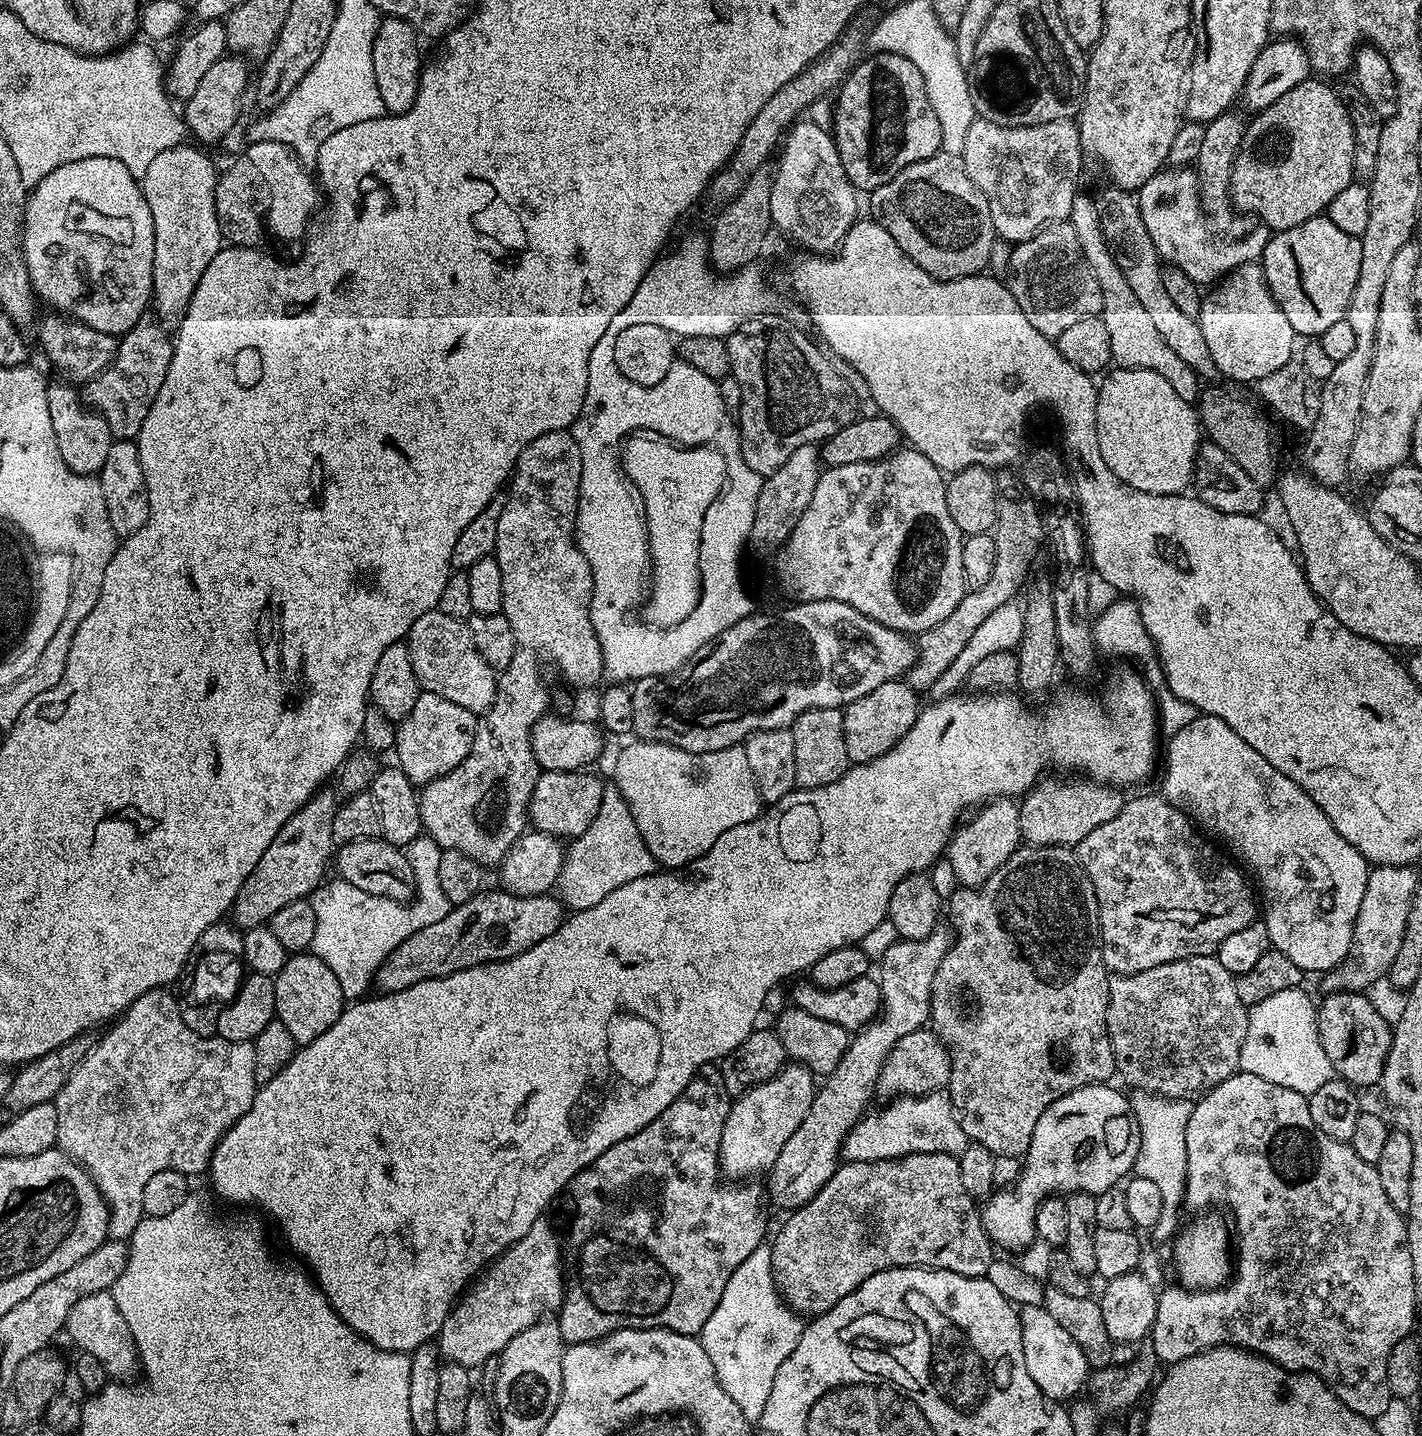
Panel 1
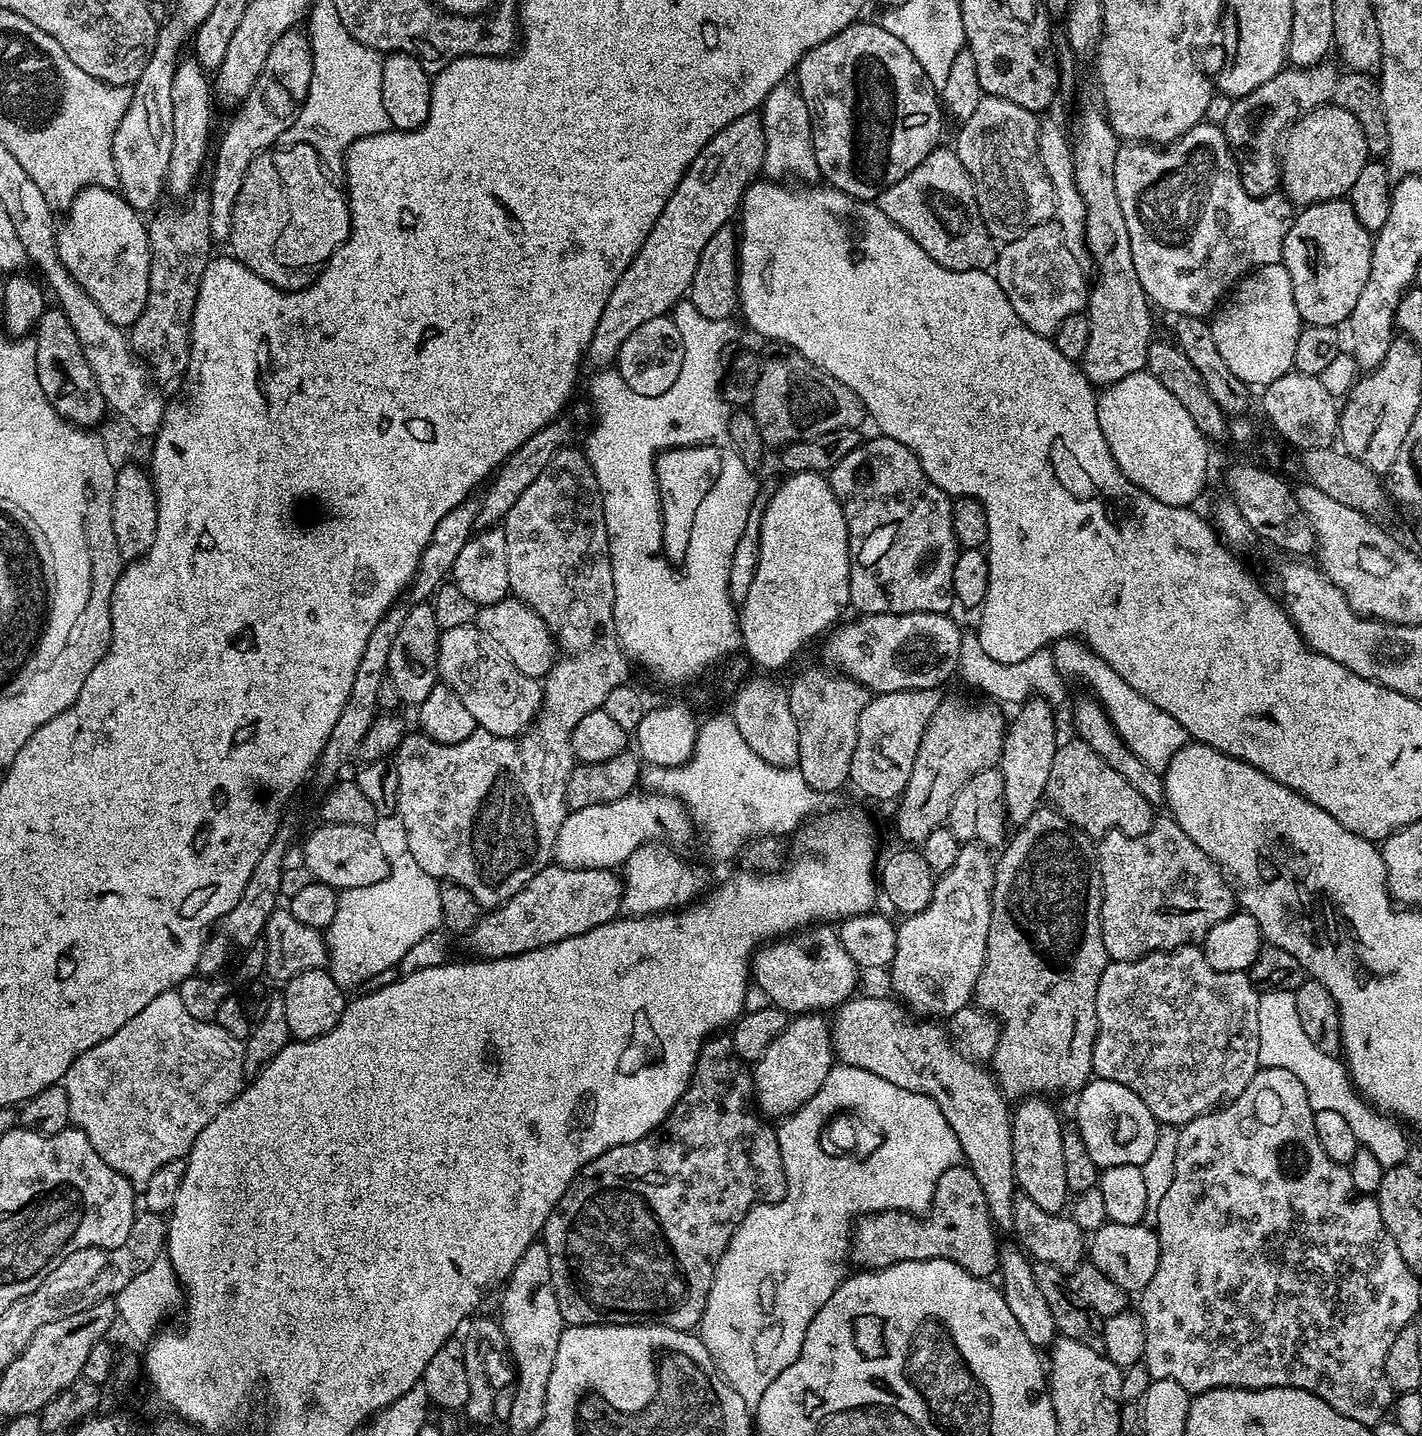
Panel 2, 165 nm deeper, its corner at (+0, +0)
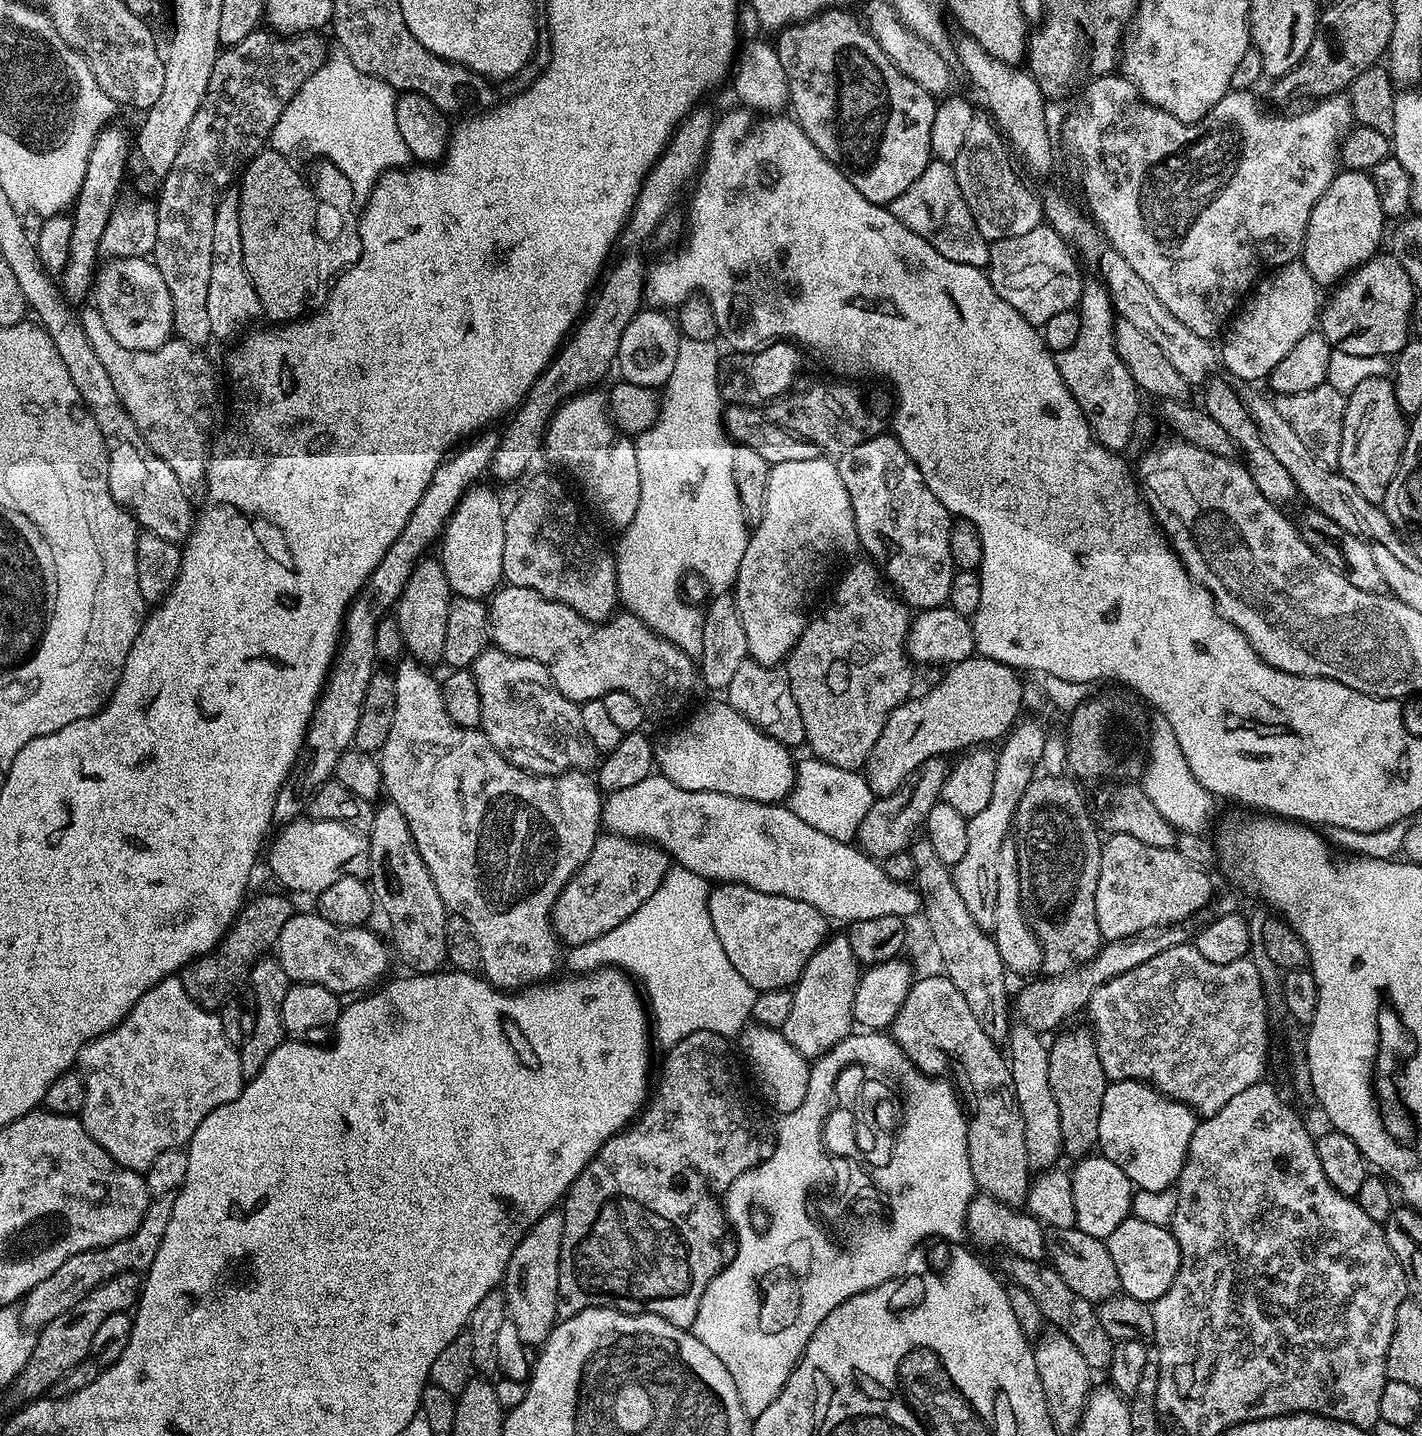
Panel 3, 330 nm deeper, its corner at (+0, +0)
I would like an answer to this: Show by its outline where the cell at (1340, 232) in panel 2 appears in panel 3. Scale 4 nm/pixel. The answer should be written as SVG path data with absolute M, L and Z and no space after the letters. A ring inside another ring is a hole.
M1364 170L1337 171L1310 214L1302 253L1303 266L1317 285L1335 285L1360 264L1377 255L1379 248L1376 247L1384 236L1384 223L1386 217L1382 202L1371 175Z

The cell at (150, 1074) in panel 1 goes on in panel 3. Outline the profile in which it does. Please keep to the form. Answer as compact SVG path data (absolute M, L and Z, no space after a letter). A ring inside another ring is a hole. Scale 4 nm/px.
M176 974L165 976L150 990L146 990L146 994L142 994L142 998L138 998L138 1002L130 1010L130 1014L118 1027L111 1028L106 1034L102 1034L98 1039L91 1040L90 1043L84 1045L78 1057L78 1071L84 1078L84 1089L86 1090L86 1098L82 1110L78 1114L78 1119L84 1123L84 1129L88 1131L90 1138L94 1138L94 1142L98 1142L98 1146L102 1146L102 1150L106 1150L106 1154L110 1154L110 1158L114 1158L122 1166L139 1173L148 1169L150 1162L154 1162L154 1158L158 1158L158 1154L162 1154L162 1150L187 1145L188 1141L192 1139L194 1130L198 1130L202 1118L206 1118L206 1114L210 1114L218 1106L222 1106L226 1102L234 1102L246 1083L240 1069L240 1054L237 1045L226 1038L219 1015L215 1011L204 1008L198 1002L194 1002L194 998L190 998L190 994L186 994L183 979Z

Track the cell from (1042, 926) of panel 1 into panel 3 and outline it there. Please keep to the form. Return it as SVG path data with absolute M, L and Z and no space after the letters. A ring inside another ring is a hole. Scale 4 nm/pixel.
M1037 775L1026 786L1022 802L1018 802L1014 821L1014 843L1018 850L1018 874L1022 882L1024 916L1042 946L1043 971L1053 976L1090 962L1090 958L1097 956L1102 947L1094 906L1098 890L1102 836L1096 833L1096 824L1088 817L1088 804L1080 793L1081 785L1075 779L1072 780L1067 780L1064 776Z

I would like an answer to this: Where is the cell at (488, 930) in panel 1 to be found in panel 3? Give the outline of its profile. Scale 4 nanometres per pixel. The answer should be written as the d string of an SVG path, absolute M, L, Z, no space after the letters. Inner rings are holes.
M615 834L597 835L594 842L594 850L590 850L590 856L578 871L566 882L566 886L558 894L558 898L552 907L552 928L556 931L556 939L564 946L575 946L594 942L606 930L614 930L614 926L622 926L654 890L666 878L670 867L670 857L664 849L659 848L657 844L650 844L647 840L629 840L627 836L618 836Z

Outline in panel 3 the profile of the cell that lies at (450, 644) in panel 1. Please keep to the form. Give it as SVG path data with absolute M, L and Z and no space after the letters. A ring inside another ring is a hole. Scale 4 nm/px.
M488 646L473 661L470 671L478 682L478 696L482 698L480 728L514 766L538 776L551 776L569 771L568 756L596 752L594 742L586 738L580 704L558 691L546 666Z

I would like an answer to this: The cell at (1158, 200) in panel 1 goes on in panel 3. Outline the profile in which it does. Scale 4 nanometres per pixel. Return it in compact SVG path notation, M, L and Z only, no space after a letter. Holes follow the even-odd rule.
M1123 74L1097 76L1089 81L1088 89L1084 92L1084 104L1078 105L1065 118L1064 125L1060 128L1060 136L1064 139L1064 150L1069 155L1068 160L1072 163L1077 178L1080 179L1080 188L1084 191L1084 200L1088 203L1087 211L1091 219L1102 231L1104 240L1111 244L1114 250L1118 250L1118 254L1122 254L1122 258L1126 258L1130 266L1134 266L1138 278L1142 278L1142 282L1146 282L1146 286L1150 286L1150 290L1158 294L1162 306L1166 306L1166 310L1170 310L1170 314L1174 314L1178 322L1190 326L1190 330L1194 330L1194 334L1199 336L1219 337L1222 329L1237 311L1238 302L1243 301L1252 292L1265 269L1280 268L1286 263L1295 261L1303 253L1310 214L1318 198L1322 198L1326 186L1330 186L1330 182L1336 177L1338 165L1342 160L1344 138L1354 127L1351 99L1344 94L1325 96L1301 107L1304 108L1301 112L1279 116L1276 112L1263 112L1260 109L1255 91L1230 90L1198 122L1187 124L1174 114L1158 110L1153 104L1141 100L1136 82Z

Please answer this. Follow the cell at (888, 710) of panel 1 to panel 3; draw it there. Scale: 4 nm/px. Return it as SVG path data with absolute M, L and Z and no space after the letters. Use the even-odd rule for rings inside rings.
M973 654L962 662L951 665L945 672L948 673L929 692L924 692L921 696L913 695L903 704L899 704L886 718L886 726L882 726L882 734L878 734L878 742L874 742L874 750L870 750L868 760L862 769L868 778L873 797L894 794L906 781L912 779L914 773L925 762L941 757L944 754L942 752L959 753L961 750L992 742L988 740L999 741L1007 736L1021 719L1020 707L1024 704L1024 684L1020 681L1021 673L1017 669L997 660Z

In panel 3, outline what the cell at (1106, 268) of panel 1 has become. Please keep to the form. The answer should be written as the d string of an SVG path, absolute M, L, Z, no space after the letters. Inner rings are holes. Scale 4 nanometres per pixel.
M961 35L956 44L956 56L969 78L976 83L976 88L988 99L987 111L991 119L1002 129L1007 141L1025 162L1044 176L1052 168L1056 156L1052 153L1052 136L1048 133L1048 112L1044 109L1046 98L1031 72L1020 66L1003 64L998 58L986 54L972 36Z

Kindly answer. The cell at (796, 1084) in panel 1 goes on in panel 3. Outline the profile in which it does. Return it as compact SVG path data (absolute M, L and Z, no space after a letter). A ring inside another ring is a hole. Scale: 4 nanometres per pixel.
M829 935L828 939L806 962L799 980L791 989L790 1014L782 1029L786 1042L809 1058L824 1056L853 1031L852 1003L860 985L862 965L854 958L847 935Z

